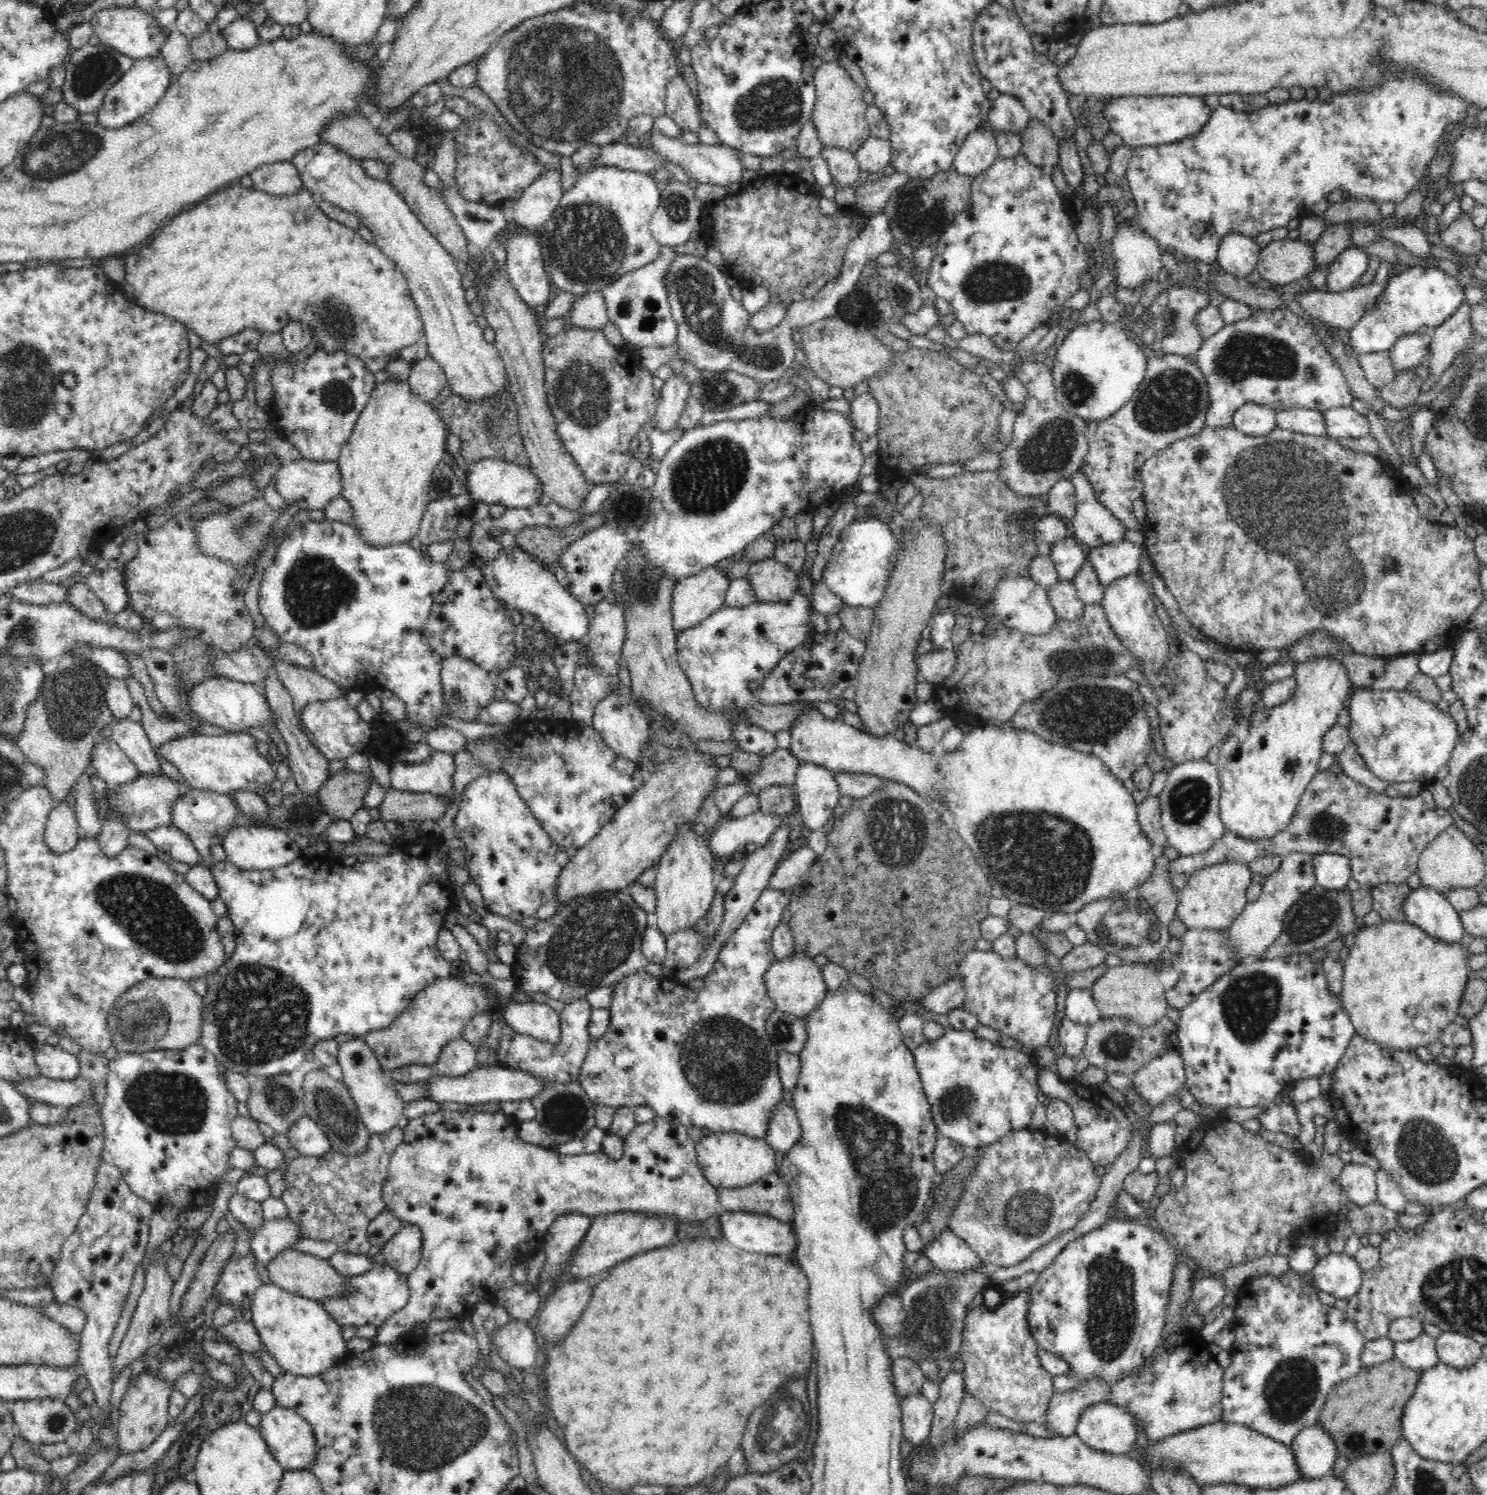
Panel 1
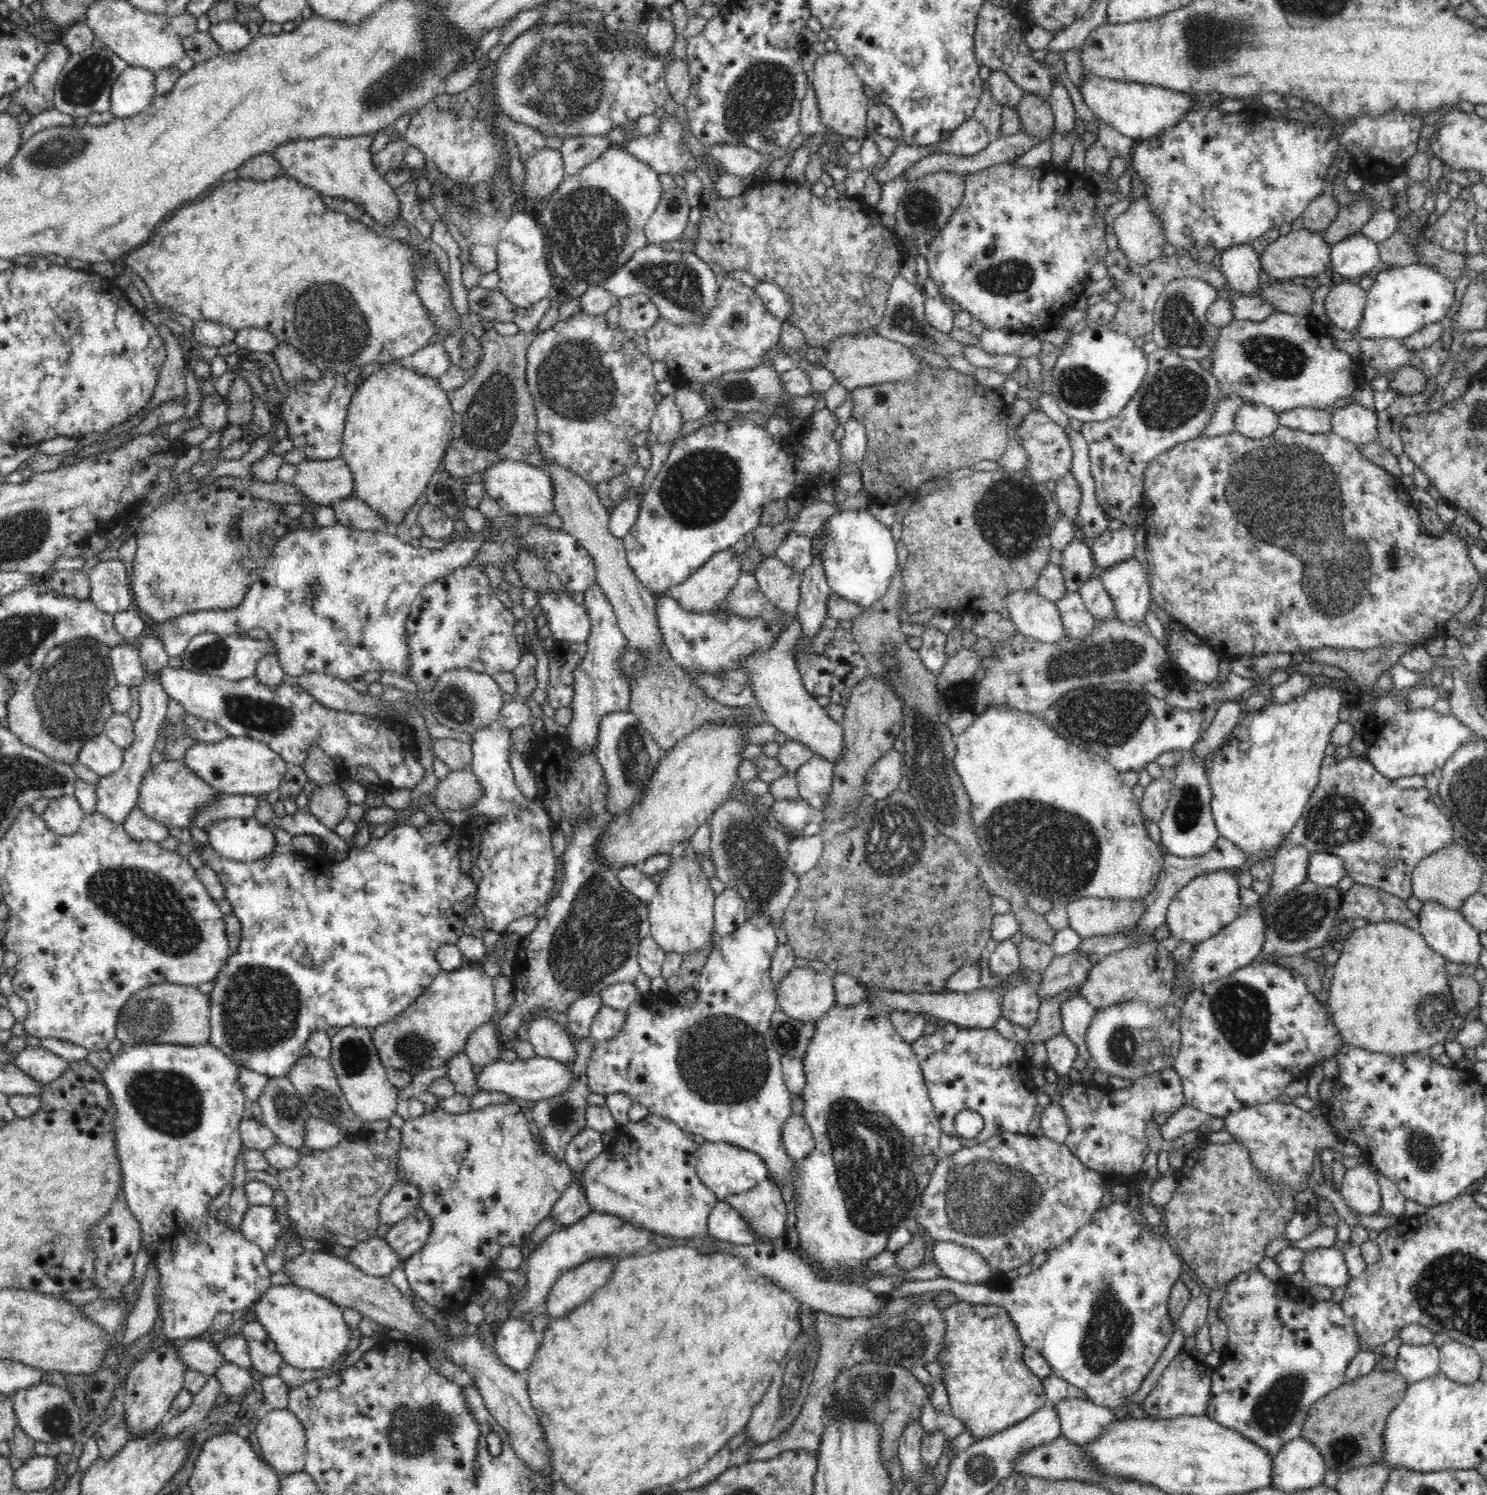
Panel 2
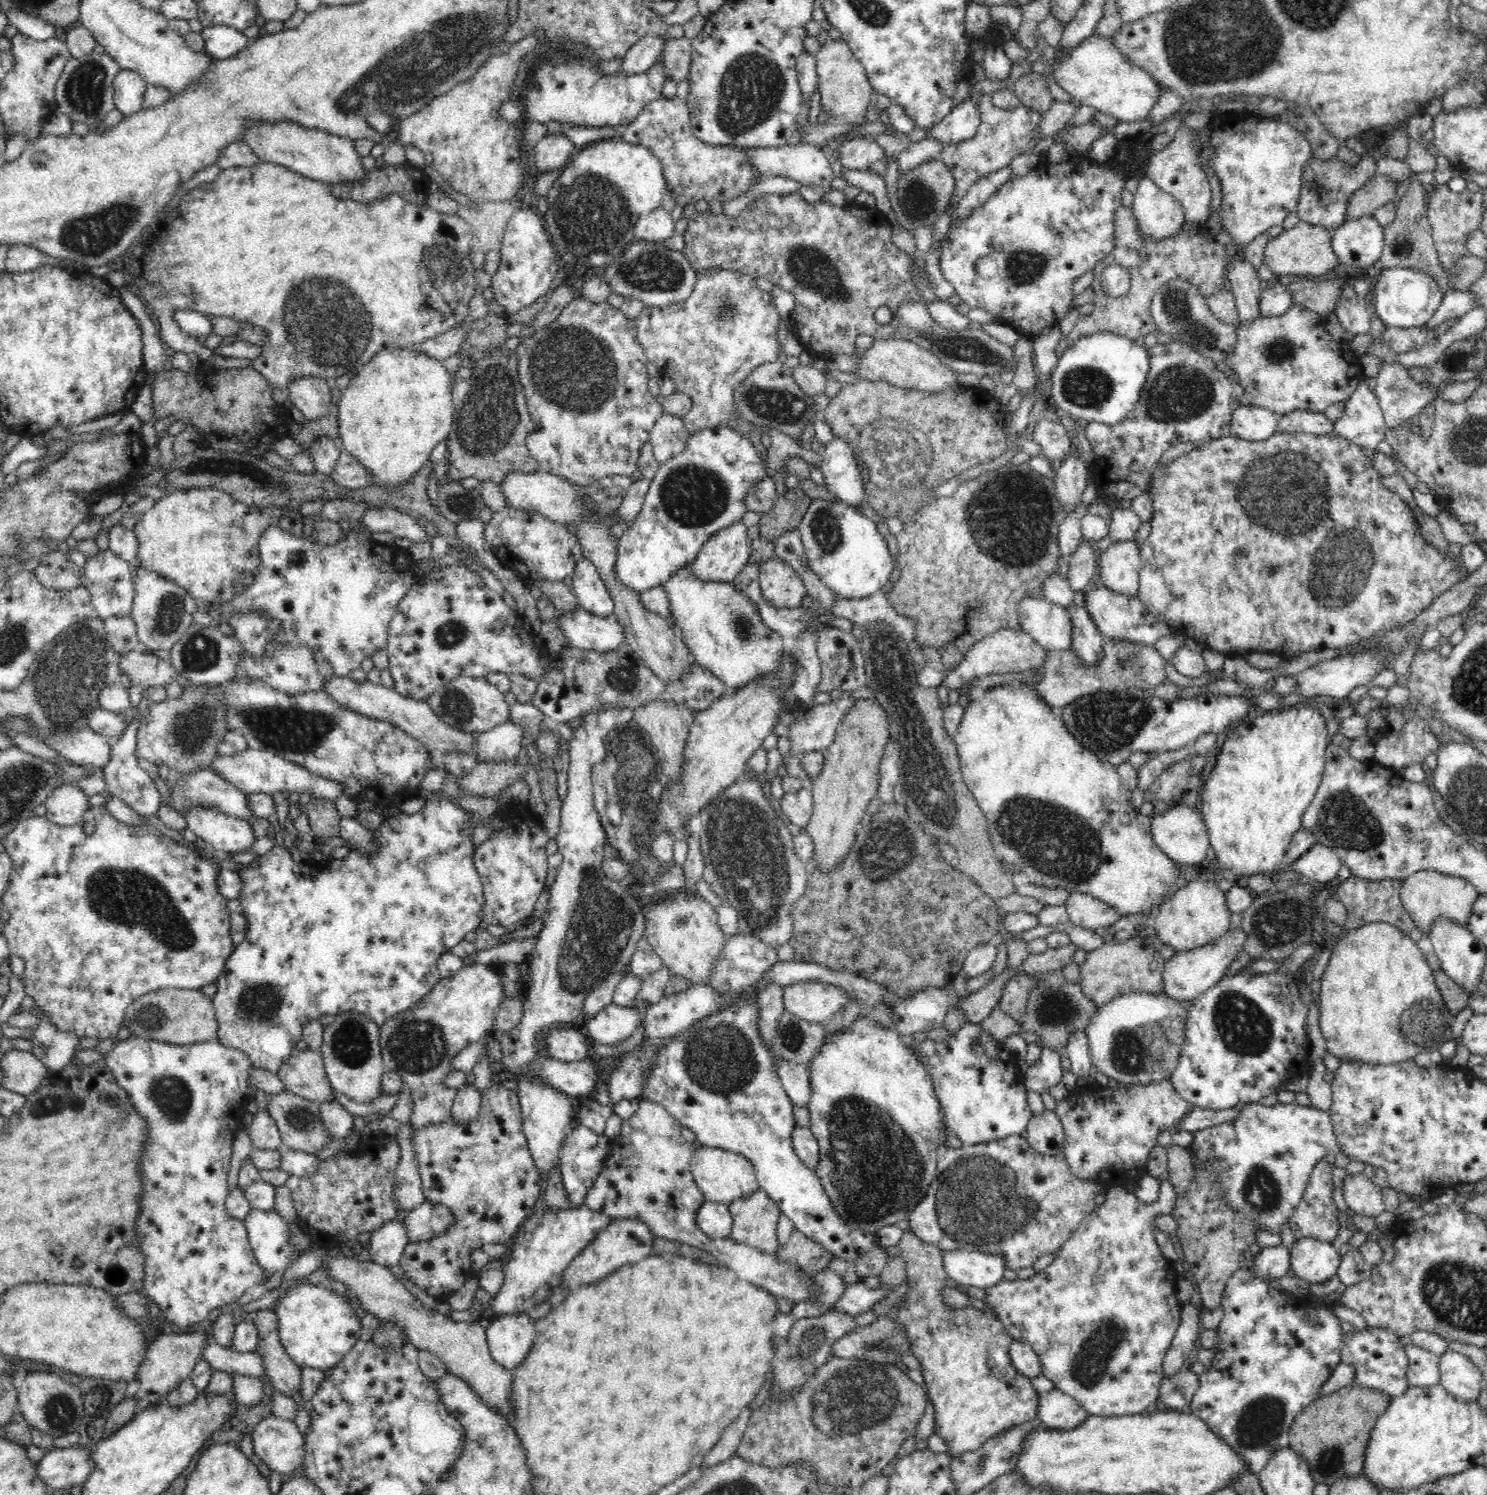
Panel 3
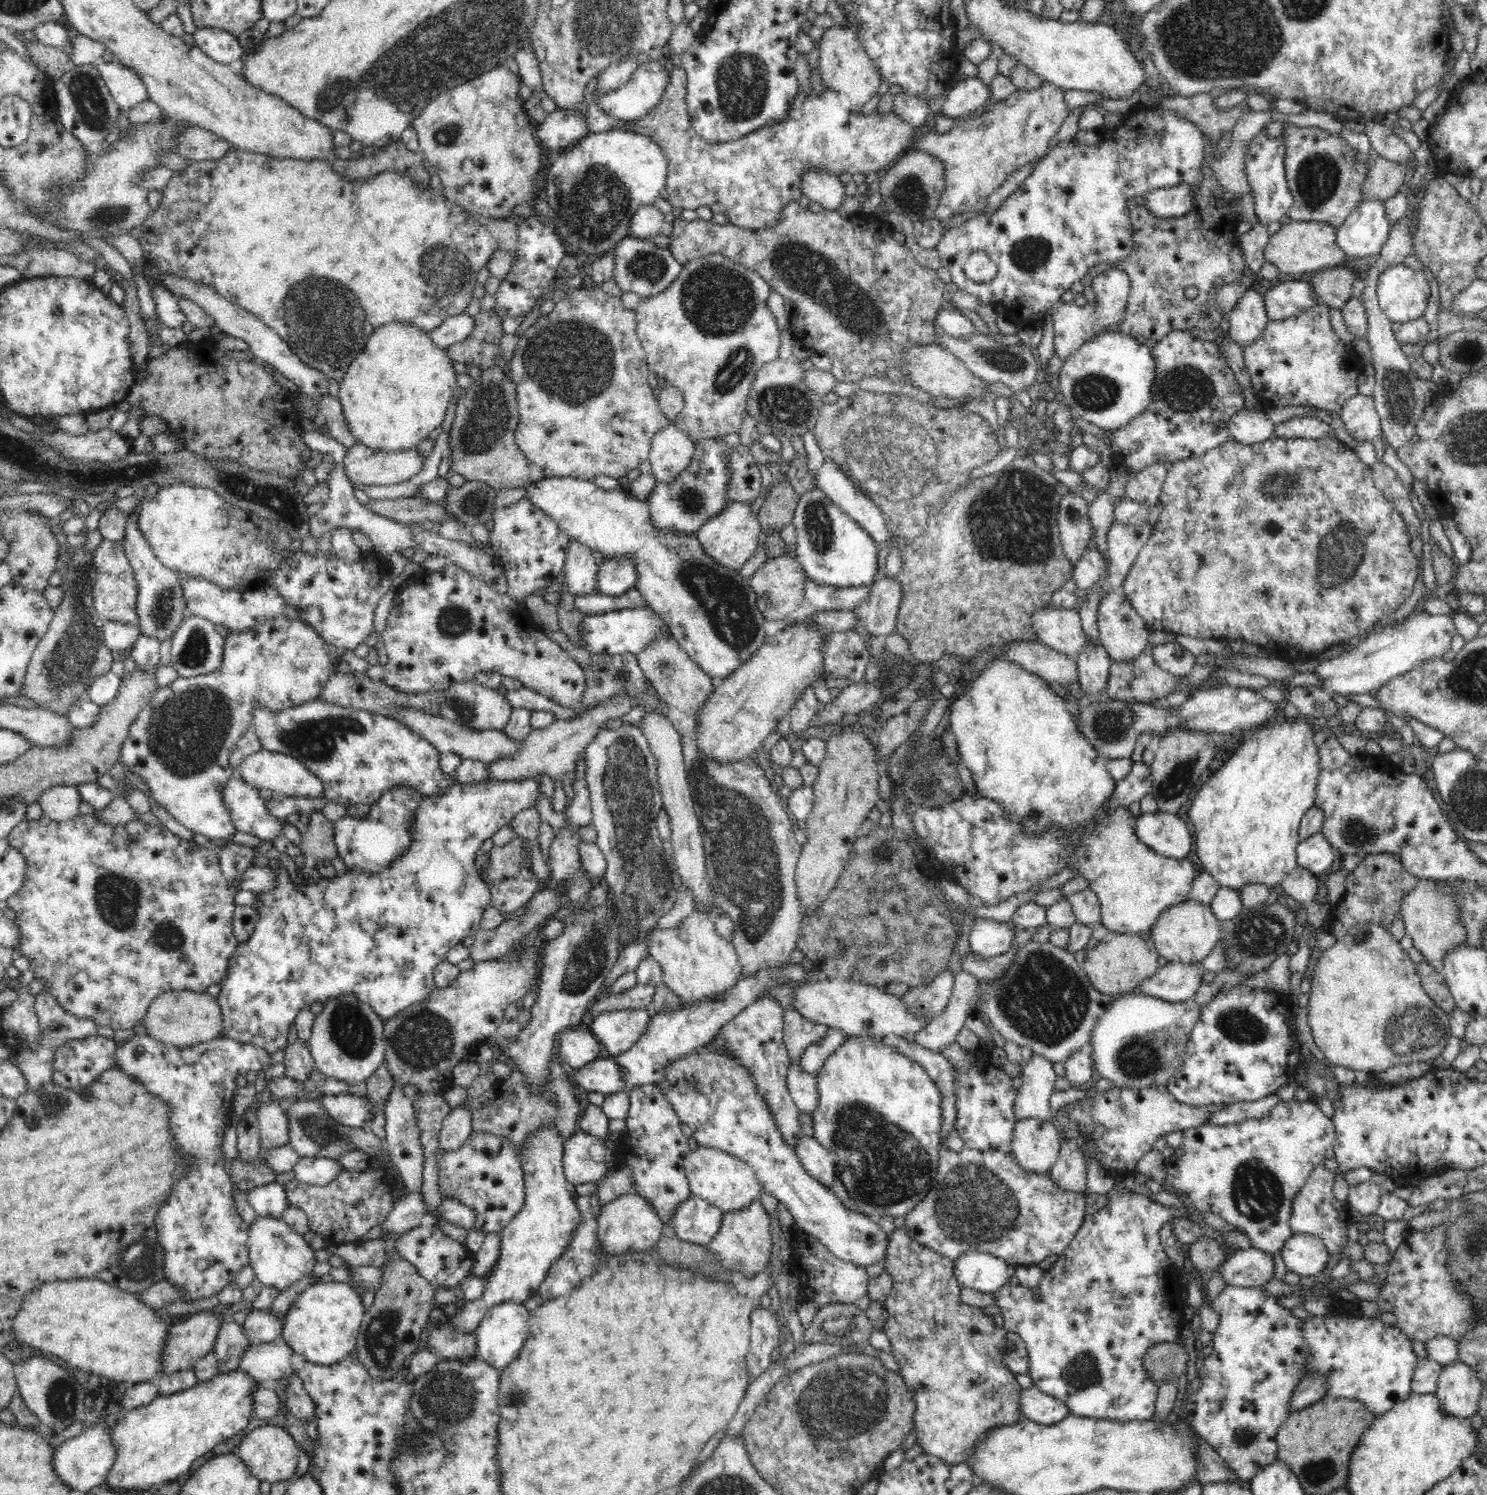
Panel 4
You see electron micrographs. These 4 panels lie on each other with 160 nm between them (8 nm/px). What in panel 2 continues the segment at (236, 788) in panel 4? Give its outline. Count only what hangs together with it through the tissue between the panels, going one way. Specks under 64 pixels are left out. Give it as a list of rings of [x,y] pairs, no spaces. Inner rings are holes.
[[[184,759],[162,761],[150,767],[139,788],[137,808],[151,820],[167,827],[189,828],[197,815],[221,794],[212,785],[206,783],[194,773]]]

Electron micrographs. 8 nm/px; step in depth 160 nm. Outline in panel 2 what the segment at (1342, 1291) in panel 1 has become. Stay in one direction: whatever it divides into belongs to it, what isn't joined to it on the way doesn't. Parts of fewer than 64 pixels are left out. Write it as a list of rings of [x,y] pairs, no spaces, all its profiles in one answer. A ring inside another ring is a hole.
[[[1334,1247],[1315,1248],[1305,1251],[1301,1270],[1310,1283],[1333,1290],[1350,1284],[1344,1253]]]

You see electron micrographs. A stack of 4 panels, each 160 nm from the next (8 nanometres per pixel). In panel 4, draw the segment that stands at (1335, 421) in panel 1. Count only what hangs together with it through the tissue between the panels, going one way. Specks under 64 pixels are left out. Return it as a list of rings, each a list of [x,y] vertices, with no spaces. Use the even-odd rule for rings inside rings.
[[[1358,393],[1350,397],[1343,404],[1340,415],[1346,430],[1355,439],[1372,442],[1383,432],[1372,395]]]

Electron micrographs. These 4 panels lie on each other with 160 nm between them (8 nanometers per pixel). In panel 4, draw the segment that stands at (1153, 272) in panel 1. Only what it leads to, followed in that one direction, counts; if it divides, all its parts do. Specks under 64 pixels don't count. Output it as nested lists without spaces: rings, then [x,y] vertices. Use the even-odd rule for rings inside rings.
[[[1188,183],[1155,189],[1143,195],[1145,205],[1159,218],[1180,218],[1192,209],[1193,190]]]

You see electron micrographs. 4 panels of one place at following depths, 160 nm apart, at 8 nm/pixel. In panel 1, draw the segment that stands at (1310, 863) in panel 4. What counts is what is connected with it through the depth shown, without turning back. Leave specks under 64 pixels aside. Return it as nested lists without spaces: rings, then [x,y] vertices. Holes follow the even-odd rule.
[[[1332,853],[1314,855],[1317,883],[1330,890],[1346,888],[1351,878],[1350,859],[1347,856]]]

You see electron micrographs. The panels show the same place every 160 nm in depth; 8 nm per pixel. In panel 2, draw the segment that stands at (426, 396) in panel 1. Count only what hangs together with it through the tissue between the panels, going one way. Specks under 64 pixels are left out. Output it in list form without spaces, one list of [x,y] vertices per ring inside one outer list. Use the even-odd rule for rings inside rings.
[[[440,341],[435,344],[428,343],[412,356],[412,368],[416,369],[418,373],[424,373],[424,375],[436,380],[452,365],[450,355],[448,355],[444,343]]]

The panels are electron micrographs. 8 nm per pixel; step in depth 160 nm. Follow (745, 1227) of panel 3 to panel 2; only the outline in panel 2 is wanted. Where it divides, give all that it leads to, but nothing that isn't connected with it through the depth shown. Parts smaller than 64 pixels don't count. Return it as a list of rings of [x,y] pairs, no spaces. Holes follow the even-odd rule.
[[[763,1179],[749,1192],[728,1196],[725,1201],[748,1223],[757,1238],[774,1243],[784,1237],[788,1212],[774,1181]]]

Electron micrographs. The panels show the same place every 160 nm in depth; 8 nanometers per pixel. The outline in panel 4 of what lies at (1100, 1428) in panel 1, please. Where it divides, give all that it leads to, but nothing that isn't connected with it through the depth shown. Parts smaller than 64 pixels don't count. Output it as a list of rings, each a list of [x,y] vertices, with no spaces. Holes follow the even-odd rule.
[[[1038,1387],[1022,1388],[1019,1396],[1020,1410],[1023,1418],[1037,1424],[1058,1424],[1071,1412],[1069,1408],[1053,1396],[1044,1394]]]

